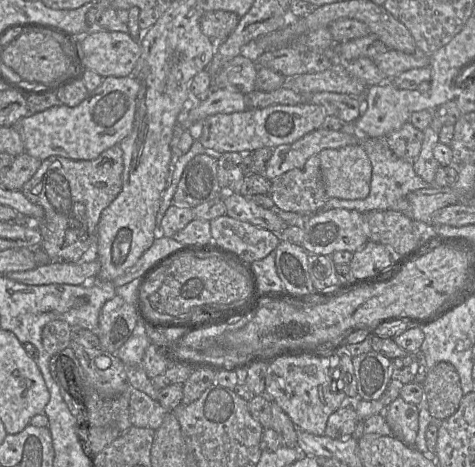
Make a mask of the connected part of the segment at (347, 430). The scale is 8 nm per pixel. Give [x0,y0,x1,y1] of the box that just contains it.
[324,396,360,439]

